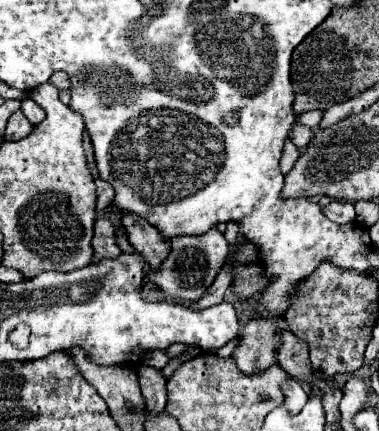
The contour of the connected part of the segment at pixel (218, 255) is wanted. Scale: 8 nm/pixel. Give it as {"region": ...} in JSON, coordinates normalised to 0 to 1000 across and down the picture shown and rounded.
{"region":[[[559,529],[528,548],[464,548],[449,557],[449,589],[427,603],[417,626],[396,626],[391,650],[438,687],[470,701],[517,701],[565,654],[580,617],[602,594],[602,561],[586,538]]]}

